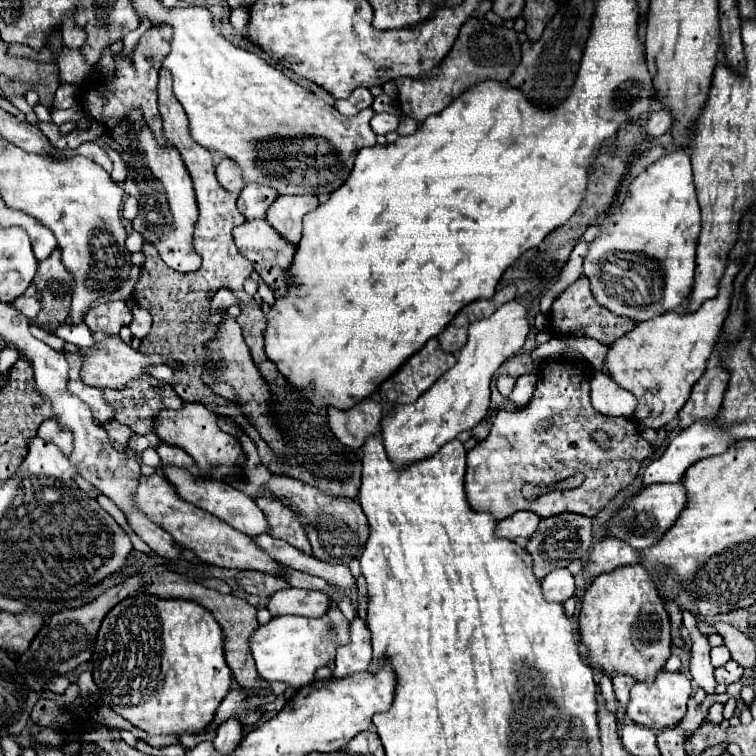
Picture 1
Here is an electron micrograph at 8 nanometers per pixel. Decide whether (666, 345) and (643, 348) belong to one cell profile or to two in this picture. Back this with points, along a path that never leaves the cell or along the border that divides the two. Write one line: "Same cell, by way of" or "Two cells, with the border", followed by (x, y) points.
Same cell, by way of (655, 351)

